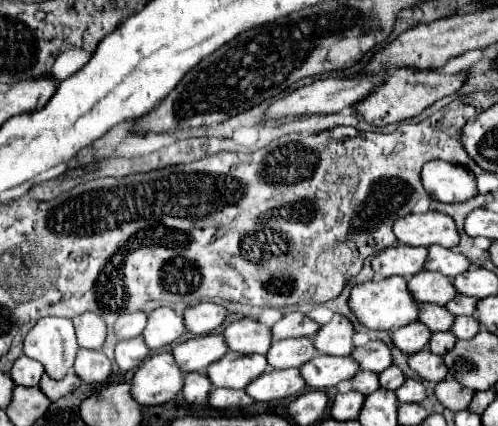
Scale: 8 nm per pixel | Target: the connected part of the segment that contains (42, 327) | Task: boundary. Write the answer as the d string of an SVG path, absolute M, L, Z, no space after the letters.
M42 317L24 339L24 353L40 361L52 379L62 379L72 369L76 351L78 341L70 319Z

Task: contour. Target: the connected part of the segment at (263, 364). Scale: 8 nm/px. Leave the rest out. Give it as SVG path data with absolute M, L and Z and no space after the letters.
M228 351L220 361L216 361L216 365L206 369L206 375L214 387L244 389L264 371L268 371L268 361L264 355L240 355Z

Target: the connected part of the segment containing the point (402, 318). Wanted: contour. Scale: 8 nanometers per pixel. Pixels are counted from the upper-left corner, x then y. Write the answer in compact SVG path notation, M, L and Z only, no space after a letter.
M388 277L388 279L374 279L352 287L350 293L350 309L356 313L358 321L368 329L386 329L396 331L408 323L418 321L420 303L408 291L404 277Z

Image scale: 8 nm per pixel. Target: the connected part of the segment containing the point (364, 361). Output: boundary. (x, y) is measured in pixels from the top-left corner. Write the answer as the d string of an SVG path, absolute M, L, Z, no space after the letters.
M368 341L362 347L356 347L352 351L352 357L356 357L356 361L360 361L360 367L366 371L374 371L374 373L382 373L384 369L388 369L392 365L392 349L384 343L384 341Z

